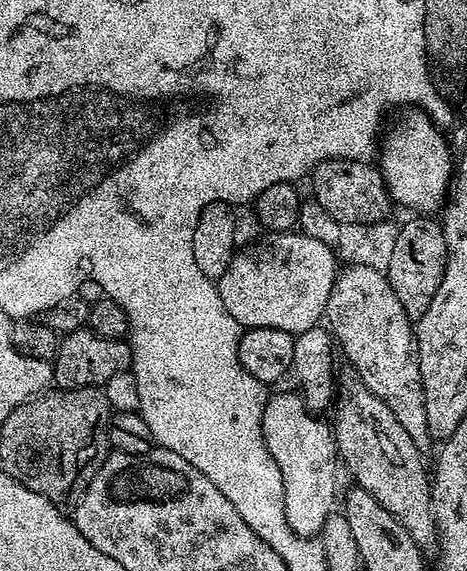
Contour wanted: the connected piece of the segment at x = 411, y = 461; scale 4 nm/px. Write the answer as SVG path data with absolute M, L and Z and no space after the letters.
M345 370L336 378L338 415L332 418L334 443L338 445L341 465L350 469L357 486L364 488L368 496L380 500L380 504L404 524L418 547L424 552L433 551L438 544L438 529L430 499L432 478L428 466L422 463L424 454L416 448L384 401L368 390L354 370Z

